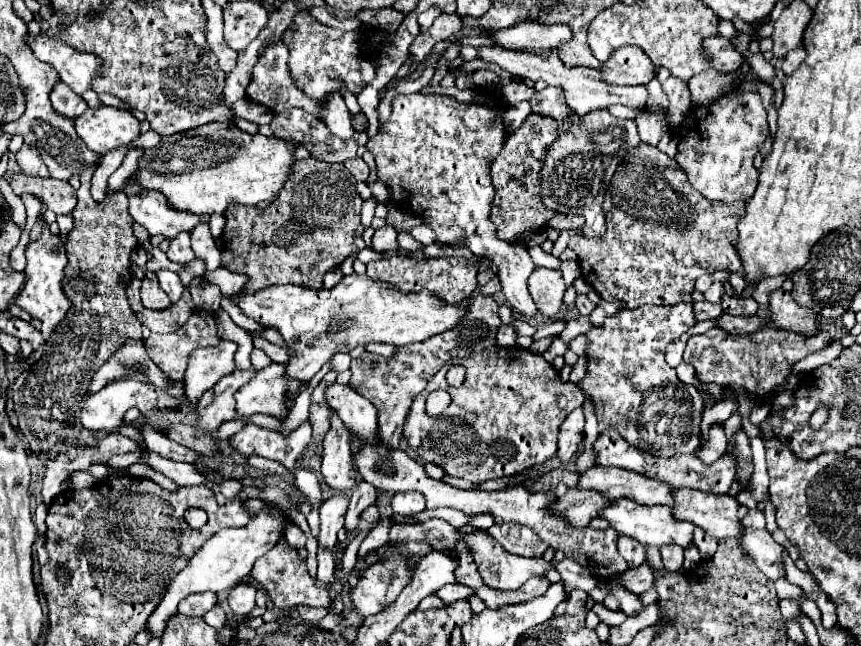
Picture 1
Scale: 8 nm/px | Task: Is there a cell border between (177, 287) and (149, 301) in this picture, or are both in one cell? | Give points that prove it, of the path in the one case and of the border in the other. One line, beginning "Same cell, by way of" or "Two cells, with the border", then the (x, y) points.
Two cells, with the border (156, 273), (161, 289), (169, 296), (169, 299), (171, 300), (172, 304)

